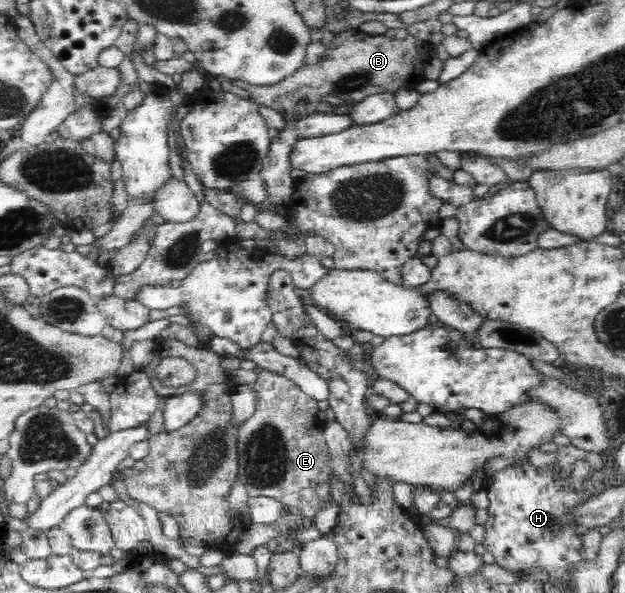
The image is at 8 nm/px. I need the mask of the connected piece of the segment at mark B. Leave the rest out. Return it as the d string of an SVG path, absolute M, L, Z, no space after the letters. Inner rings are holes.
M389 28L381 35L368 34L360 29L343 31L335 34L334 39L328 43L325 55L320 63L316 63L316 65L304 65L296 73L290 75L290 78L284 79L274 85L259 86L246 83L246 81L239 84L244 91L249 91L250 99L254 99L260 105L276 109L282 115L285 122L291 119L293 123L297 124L300 119L306 119L308 115L319 113L348 115L354 105L362 103L370 95L378 95L378 93L384 92L393 93L399 87L415 89L425 79L423 72L428 61L431 59L433 48L434 45L432 43L426 41L426 39L416 39L416 37L408 33L406 28ZM328 95L338 96L340 104L330 105L322 101L322 97Z

